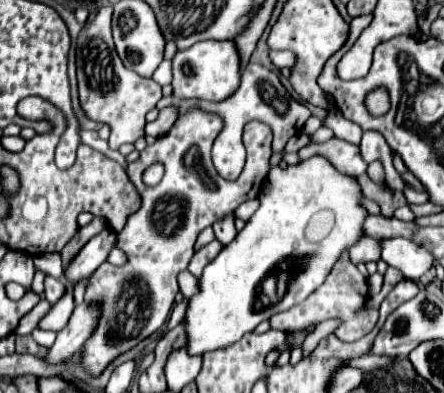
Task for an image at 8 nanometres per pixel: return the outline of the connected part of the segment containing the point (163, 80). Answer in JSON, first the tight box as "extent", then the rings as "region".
{"extent":[153,61,171,85],"region":[[[163,61],[163,63],[155,69],[153,79],[155,79],[159,85],[169,85],[169,83],[171,83],[171,61]]]}

